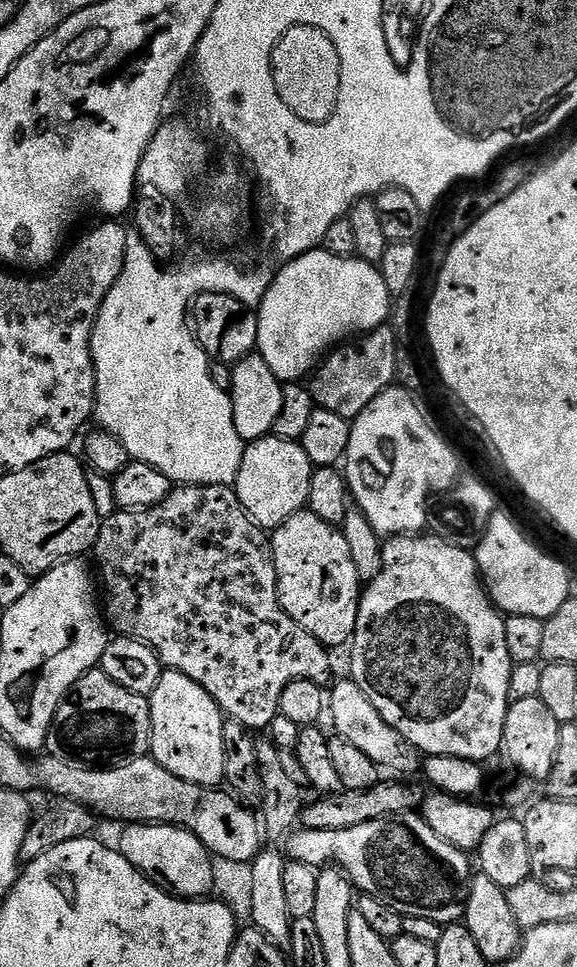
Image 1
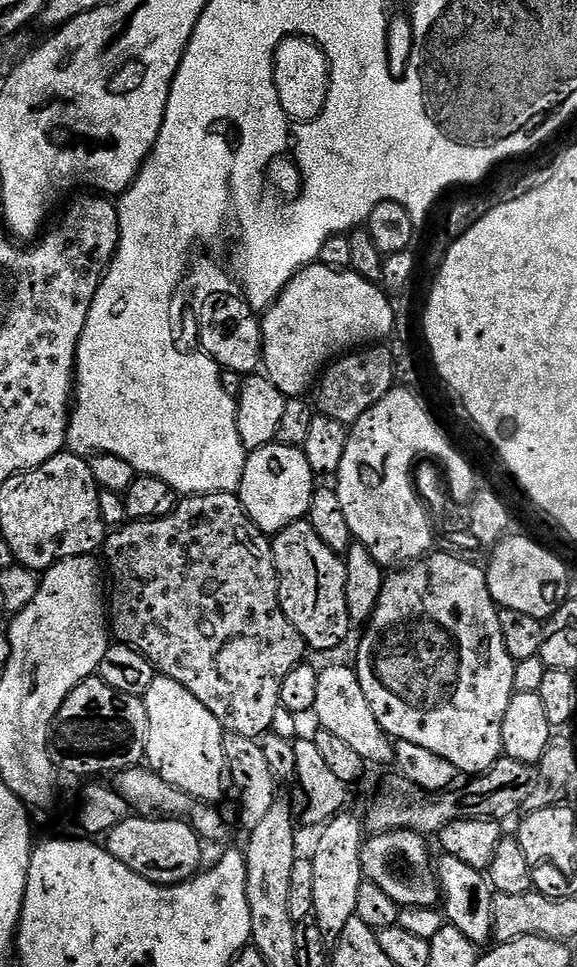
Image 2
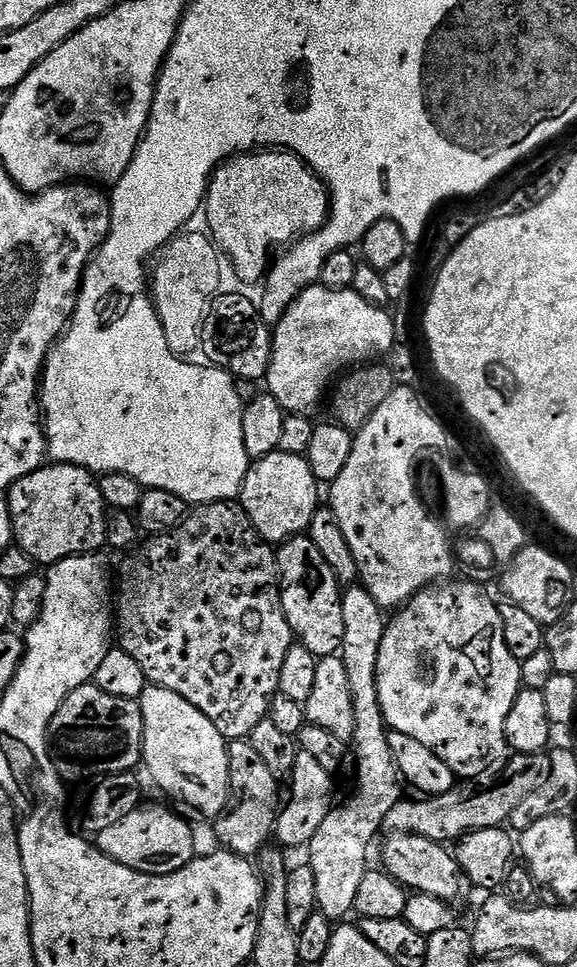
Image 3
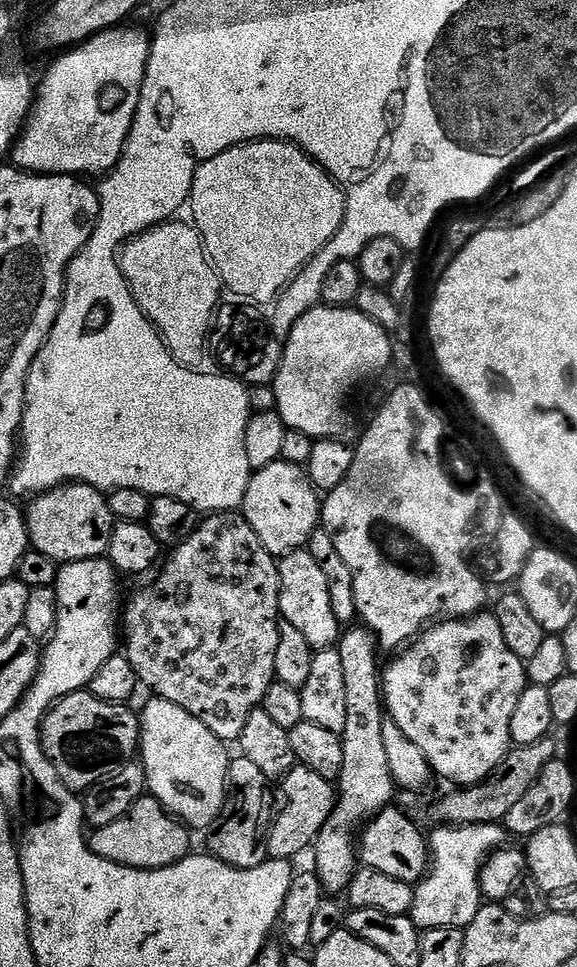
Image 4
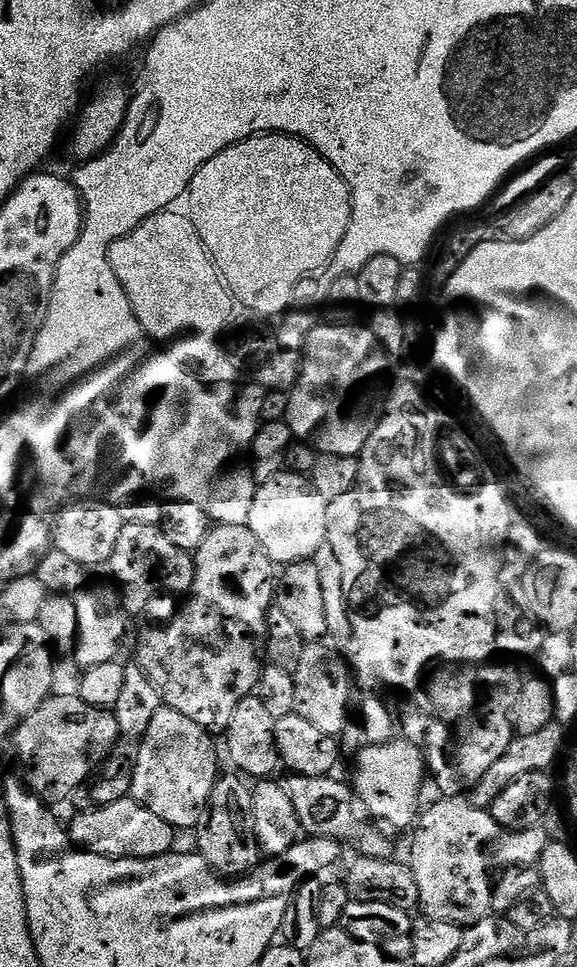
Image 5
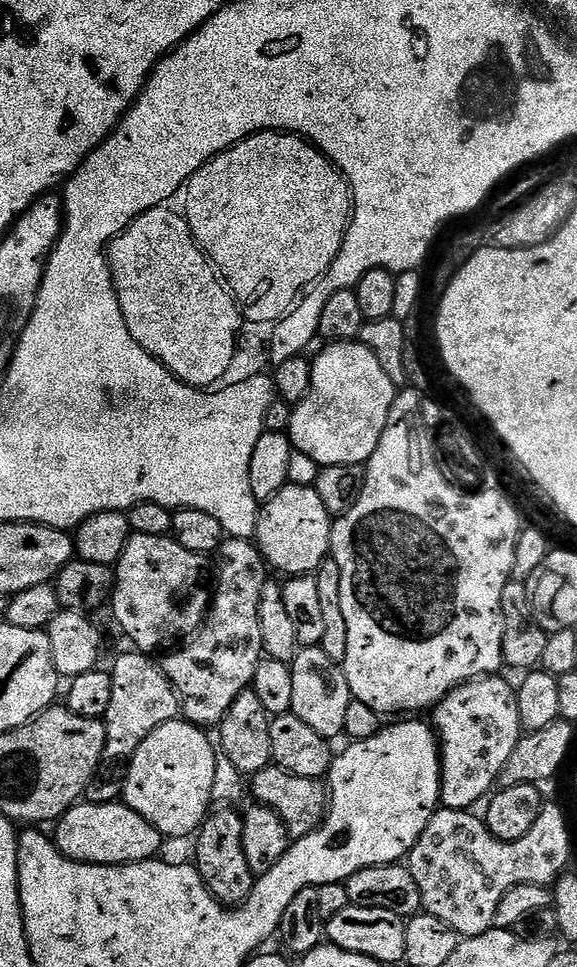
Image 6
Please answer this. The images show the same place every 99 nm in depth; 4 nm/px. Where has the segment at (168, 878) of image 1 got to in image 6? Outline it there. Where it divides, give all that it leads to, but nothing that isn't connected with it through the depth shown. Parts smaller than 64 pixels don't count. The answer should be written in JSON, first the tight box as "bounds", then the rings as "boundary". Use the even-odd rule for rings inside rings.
{"bounds":[54,802,162,864],"boundary":[[[77,802],[55,821],[54,843],[57,850],[66,858],[77,860],[83,864],[140,864],[143,860],[151,860],[159,857],[162,837],[142,814],[130,810],[123,802],[113,802],[111,804],[89,804],[87,802]]]}

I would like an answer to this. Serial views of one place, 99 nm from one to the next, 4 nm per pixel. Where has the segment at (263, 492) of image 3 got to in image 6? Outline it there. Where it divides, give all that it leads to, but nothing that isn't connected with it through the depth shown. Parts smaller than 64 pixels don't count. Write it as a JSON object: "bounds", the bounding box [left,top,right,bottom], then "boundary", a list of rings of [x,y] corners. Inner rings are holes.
{"bounds":[255,483,333,577],"boundary":[[[287,483],[274,498],[263,501],[256,527],[255,543],[273,569],[285,572],[285,577],[315,574],[332,551],[333,517],[328,515],[315,487],[294,486]]]}

